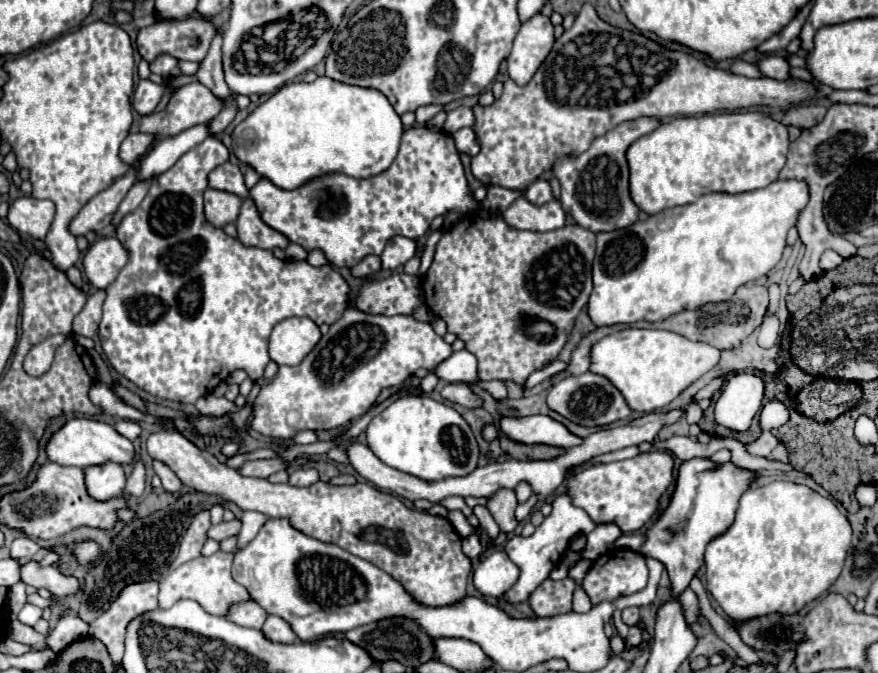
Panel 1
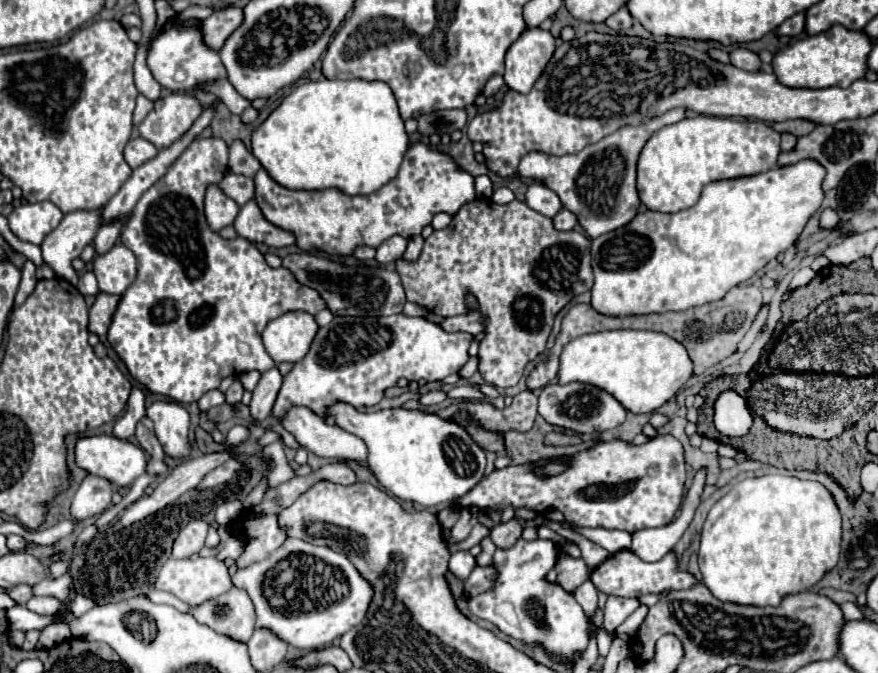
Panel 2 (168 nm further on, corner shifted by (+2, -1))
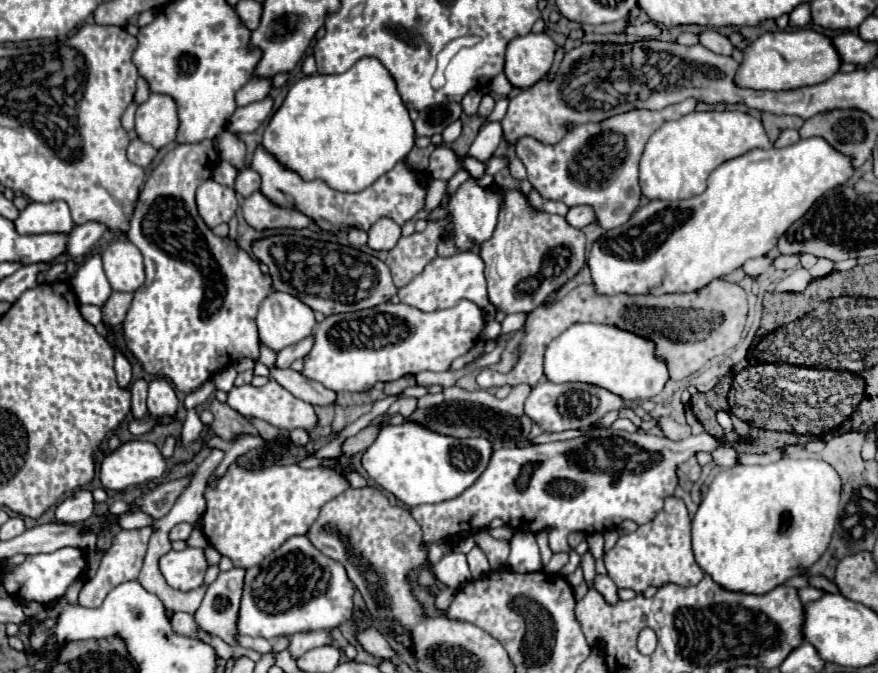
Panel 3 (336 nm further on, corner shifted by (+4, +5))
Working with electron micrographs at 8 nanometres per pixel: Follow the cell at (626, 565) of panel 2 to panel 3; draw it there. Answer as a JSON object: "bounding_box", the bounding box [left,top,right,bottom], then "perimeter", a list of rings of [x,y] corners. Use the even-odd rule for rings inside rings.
{"bounding_box":[604,496,704,592],"perimeter":[[[668,496],[662,510],[650,522],[638,526],[636,532],[618,538],[616,546],[604,556],[608,576],[618,588],[644,592],[648,586],[664,586],[668,582],[680,586],[698,584],[704,576],[696,564],[690,546],[690,516],[682,498]]]}

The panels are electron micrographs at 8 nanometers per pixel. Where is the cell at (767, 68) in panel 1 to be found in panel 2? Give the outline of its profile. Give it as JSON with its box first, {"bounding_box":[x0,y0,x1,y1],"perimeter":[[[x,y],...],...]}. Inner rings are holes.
{"bounding_box":[730,48,762,72],"perimeter":[[[746,48],[732,50],[730,62],[732,62],[732,66],[736,66],[740,70],[748,70],[748,72],[760,72],[760,66],[762,66],[762,60],[758,58],[758,54],[752,50],[746,50]]]}

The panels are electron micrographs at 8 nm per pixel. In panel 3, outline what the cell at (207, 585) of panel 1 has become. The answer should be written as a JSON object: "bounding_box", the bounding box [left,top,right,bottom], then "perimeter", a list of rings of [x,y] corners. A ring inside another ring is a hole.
{"bounding_box":[158,548,208,592],"perimeter":[[[184,548],[180,552],[170,550],[158,560],[158,566],[168,586],[180,592],[190,592],[202,586],[208,568],[204,550],[200,548]]]}

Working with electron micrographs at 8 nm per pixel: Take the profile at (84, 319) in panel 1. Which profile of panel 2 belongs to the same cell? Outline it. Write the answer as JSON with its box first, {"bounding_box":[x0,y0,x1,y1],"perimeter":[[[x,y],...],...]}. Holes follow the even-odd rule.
{"bounding_box":[88,294,118,338],"perimeter":[[[98,294],[96,302],[92,304],[90,312],[88,312],[88,332],[104,338],[110,318],[114,314],[114,306],[118,304],[118,296],[112,294]]]}

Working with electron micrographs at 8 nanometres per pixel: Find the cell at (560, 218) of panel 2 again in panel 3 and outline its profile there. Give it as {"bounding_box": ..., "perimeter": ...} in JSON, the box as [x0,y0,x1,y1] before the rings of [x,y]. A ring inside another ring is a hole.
{"bounding_box":[566,206,596,228],"perimeter":[[[574,206],[568,210],[566,220],[574,228],[584,228],[584,226],[596,222],[596,214],[594,214],[594,208],[590,208],[590,206]]]}

